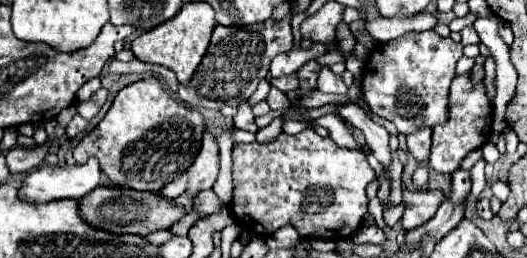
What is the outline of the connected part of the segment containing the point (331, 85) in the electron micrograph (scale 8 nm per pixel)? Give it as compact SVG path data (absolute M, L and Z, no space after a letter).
M321 67L319 87L317 89L323 91L323 93L339 93L339 95L347 93L347 85L343 83L341 75L335 75L329 67Z

